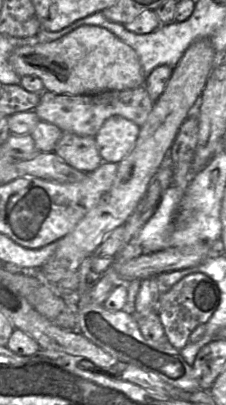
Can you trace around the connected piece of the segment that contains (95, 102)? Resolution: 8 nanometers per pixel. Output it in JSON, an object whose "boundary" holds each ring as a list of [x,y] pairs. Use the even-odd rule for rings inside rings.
{"boundary":[[[144,85],[134,89],[83,95],[63,95],[44,91],[34,111],[41,121],[54,124],[63,132],[95,137],[103,123],[114,115],[122,116],[141,127],[154,103]]]}

